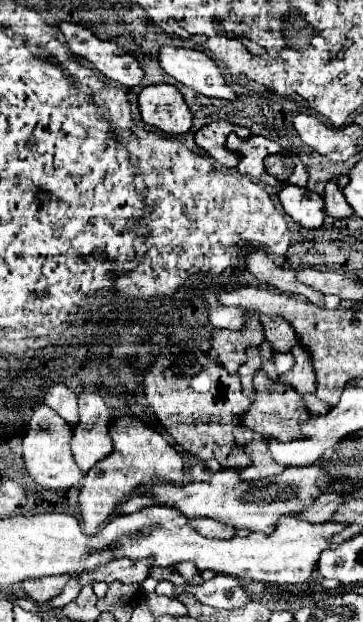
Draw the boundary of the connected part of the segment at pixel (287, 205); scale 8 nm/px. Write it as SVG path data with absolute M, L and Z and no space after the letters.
M284 184L278 198L280 198L284 212L296 224L300 224L304 228L320 228L322 226L324 212L322 212L320 194L316 194L308 188L302 188L302 186Z

